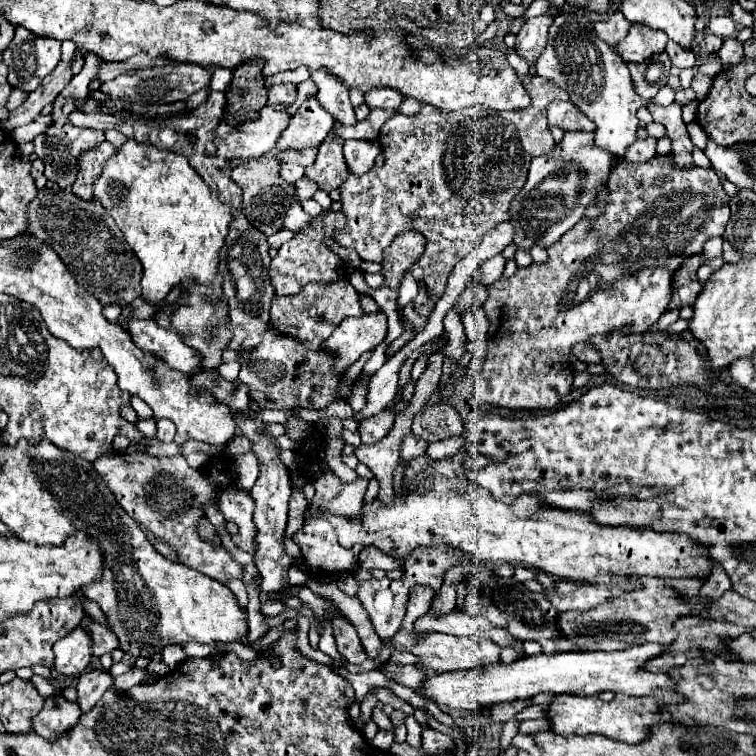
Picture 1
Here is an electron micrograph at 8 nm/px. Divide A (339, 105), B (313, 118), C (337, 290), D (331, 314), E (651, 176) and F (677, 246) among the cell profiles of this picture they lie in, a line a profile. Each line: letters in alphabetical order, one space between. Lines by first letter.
A
B
C D
E F

